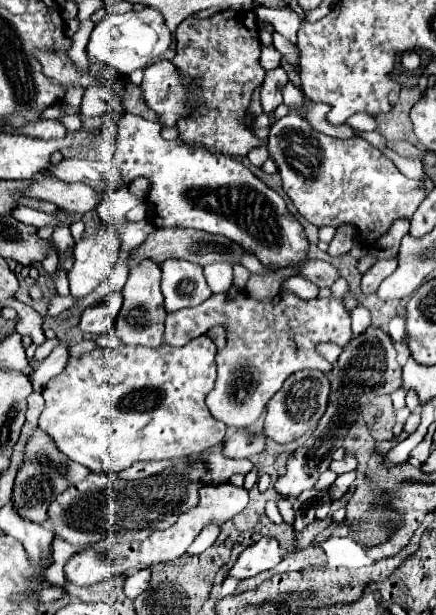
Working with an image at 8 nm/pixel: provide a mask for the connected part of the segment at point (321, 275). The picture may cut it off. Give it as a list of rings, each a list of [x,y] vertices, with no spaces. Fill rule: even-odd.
[[[303,261],[303,267],[301,267],[301,275],[307,277],[309,281],[317,283],[319,287],[331,287],[339,277],[341,273],[331,265],[331,263],[325,263],[325,261]]]

